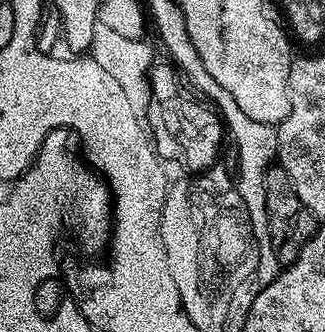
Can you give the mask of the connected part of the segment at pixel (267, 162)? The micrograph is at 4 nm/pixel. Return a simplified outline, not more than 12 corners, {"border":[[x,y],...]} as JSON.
{"border":[[218,84],[210,99],[238,149],[236,193],[254,229],[258,261],[272,281],[264,176],[278,131],[252,120]]}

